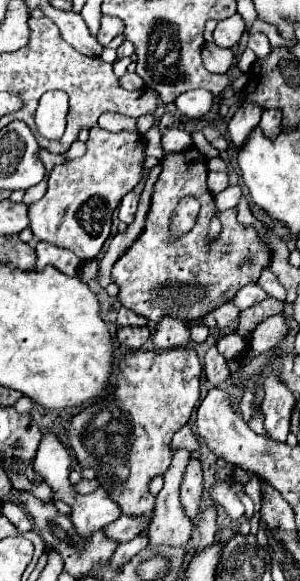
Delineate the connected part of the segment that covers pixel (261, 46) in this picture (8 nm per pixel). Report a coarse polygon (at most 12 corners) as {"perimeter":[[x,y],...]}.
{"perimeter":[[262,32],[250,34],[248,48],[258,58],[270,54],[270,42]]}

